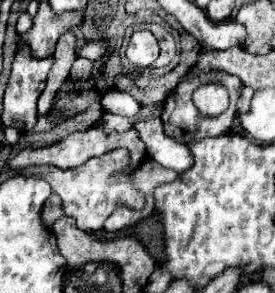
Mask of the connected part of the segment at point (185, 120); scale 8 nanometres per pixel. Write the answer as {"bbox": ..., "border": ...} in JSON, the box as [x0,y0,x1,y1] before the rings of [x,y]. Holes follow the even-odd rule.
{"bbox":[161,72,241,144],"border":[[[187,72],[181,82],[177,84],[177,88],[173,90],[173,94],[165,100],[165,106],[163,106],[163,112],[161,112],[161,120],[165,124],[165,134],[177,138],[179,142],[183,144],[189,144],[191,140],[199,140],[199,138],[205,138],[205,136],[219,136],[223,132],[227,132],[231,128],[231,122],[235,118],[235,102],[237,98],[241,96],[241,80],[237,76],[231,76],[227,72],[199,72],[199,76],[191,76],[191,72]],[[205,82],[221,82],[229,88],[229,94],[231,94],[231,104],[229,108],[215,116],[215,118],[201,118],[197,112],[195,112],[195,106],[191,102],[191,96],[193,96],[193,90],[199,86],[199,84],[205,84]]]}

